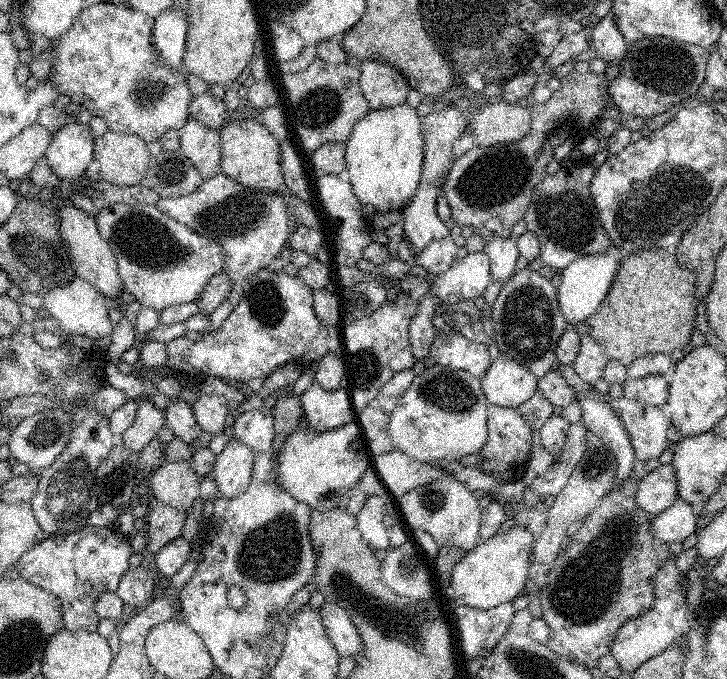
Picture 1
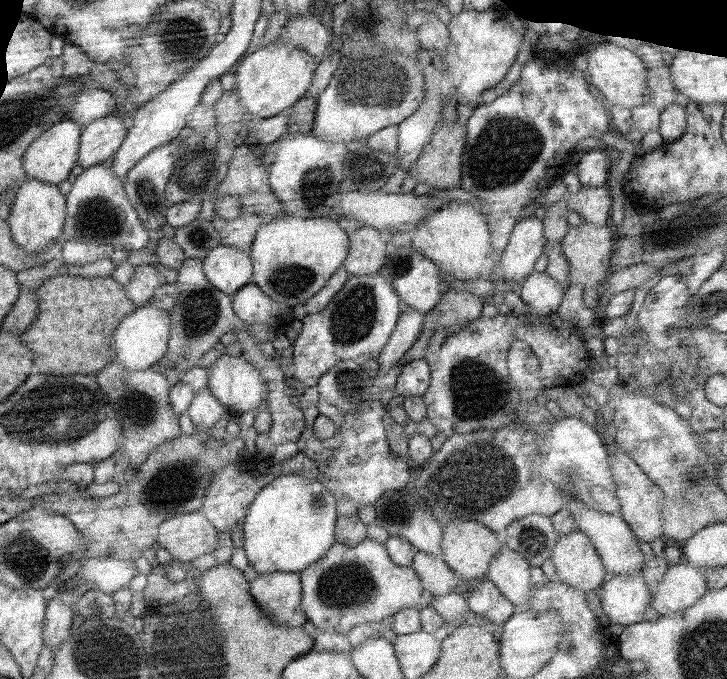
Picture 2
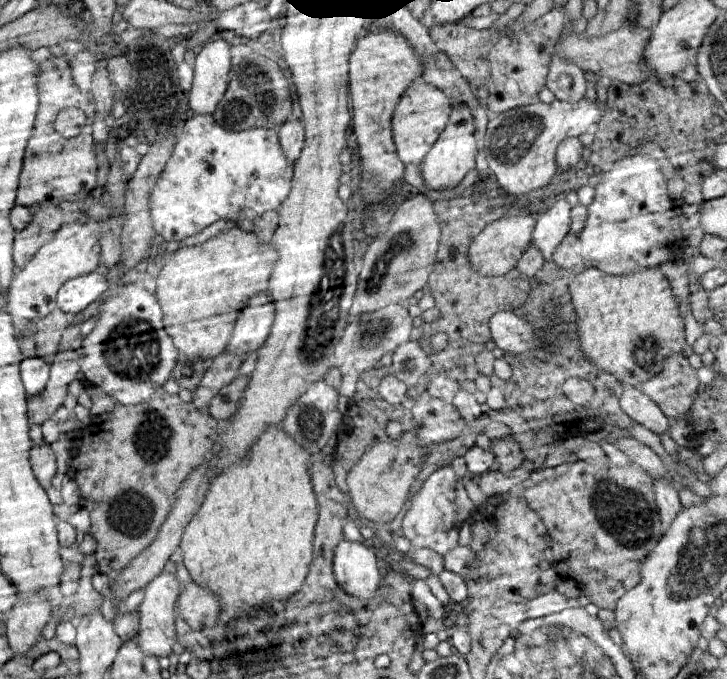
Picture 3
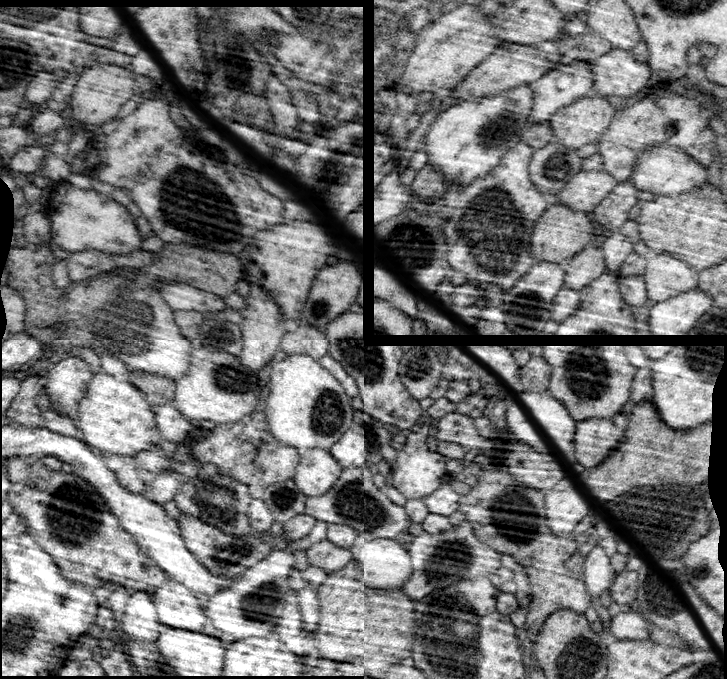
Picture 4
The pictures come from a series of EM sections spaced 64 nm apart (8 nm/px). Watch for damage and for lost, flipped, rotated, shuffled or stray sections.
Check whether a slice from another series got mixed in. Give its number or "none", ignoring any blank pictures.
3

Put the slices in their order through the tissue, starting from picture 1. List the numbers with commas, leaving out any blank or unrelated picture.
1, 4, 2

